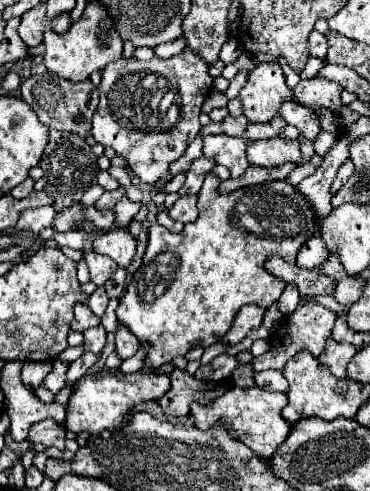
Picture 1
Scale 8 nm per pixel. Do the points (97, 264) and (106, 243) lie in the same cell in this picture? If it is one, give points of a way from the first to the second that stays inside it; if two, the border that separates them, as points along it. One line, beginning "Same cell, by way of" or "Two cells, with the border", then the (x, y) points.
Two cells, with the border (95, 251), (98, 254), (112, 258), (119, 267)

